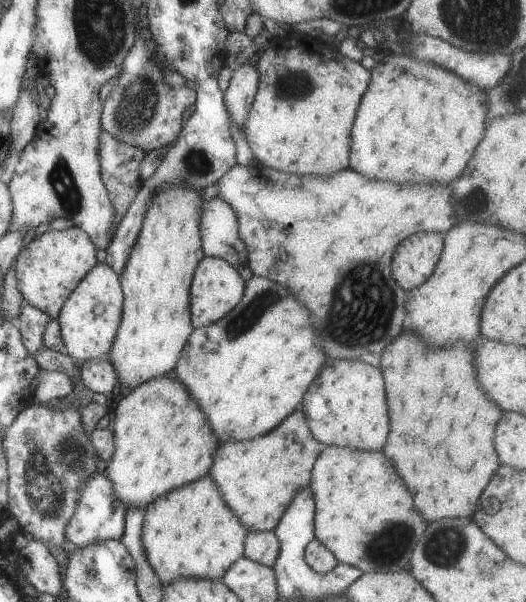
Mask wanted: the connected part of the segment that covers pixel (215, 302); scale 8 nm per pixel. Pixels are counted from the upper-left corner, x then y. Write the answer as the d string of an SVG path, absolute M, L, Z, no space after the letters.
M214 257L200 258L196 264L189 287L189 312L192 327L202 327L217 322L225 316L239 301L243 294L245 283L238 272L224 260Z

